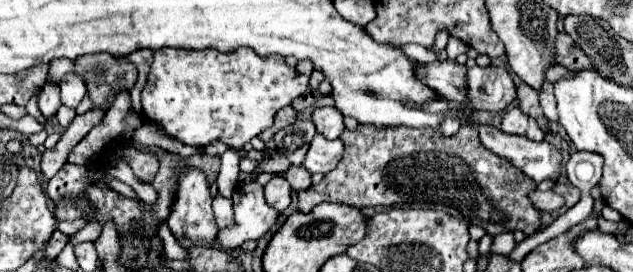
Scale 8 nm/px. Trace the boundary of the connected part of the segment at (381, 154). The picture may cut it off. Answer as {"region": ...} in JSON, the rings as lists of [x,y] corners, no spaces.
{"region":[[[517,100],[501,112],[473,112],[471,120],[449,138],[437,136],[437,132],[413,132],[411,128],[389,128],[389,132],[381,132],[363,124],[355,132],[345,130],[339,136],[345,144],[341,162],[319,184],[297,192],[299,212],[311,212],[321,202],[343,202],[359,208],[427,202],[451,206],[491,236],[513,230],[523,230],[529,236],[539,228],[539,212],[527,198],[535,182],[507,158],[493,154],[479,142],[479,128],[501,128],[503,114],[513,106],[517,106]]]}

